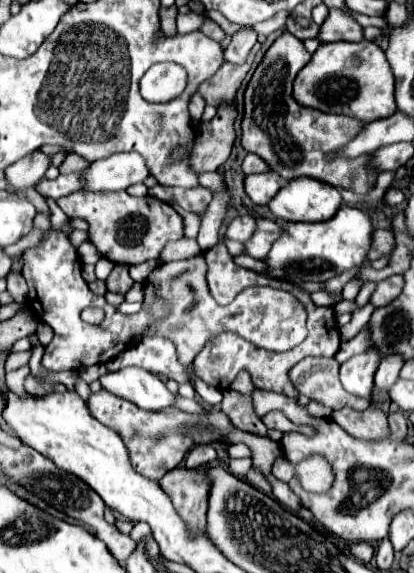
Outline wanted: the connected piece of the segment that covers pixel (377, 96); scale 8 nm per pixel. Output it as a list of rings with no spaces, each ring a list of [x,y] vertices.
[[[370,40],[320,44],[312,60],[294,80],[294,98],[302,106],[312,106],[330,114],[346,114],[362,122],[388,118],[396,112],[392,68],[384,50]]]

